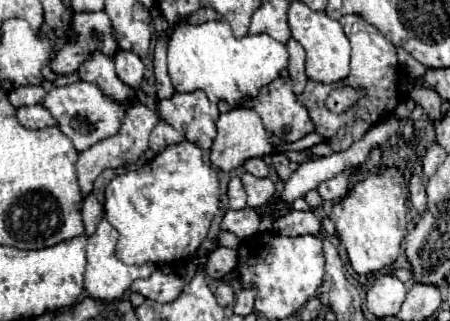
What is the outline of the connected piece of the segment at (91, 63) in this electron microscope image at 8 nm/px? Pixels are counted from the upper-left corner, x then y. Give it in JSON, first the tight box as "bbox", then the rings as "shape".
{"bbox":[78,52,136,100],"shape":[[[92,52],[92,56],[80,64],[78,74],[82,80],[94,82],[102,88],[102,92],[114,100],[124,100],[124,98],[134,98],[136,92],[120,82],[120,78],[114,72],[114,60],[110,56],[104,56],[102,52]]]}

